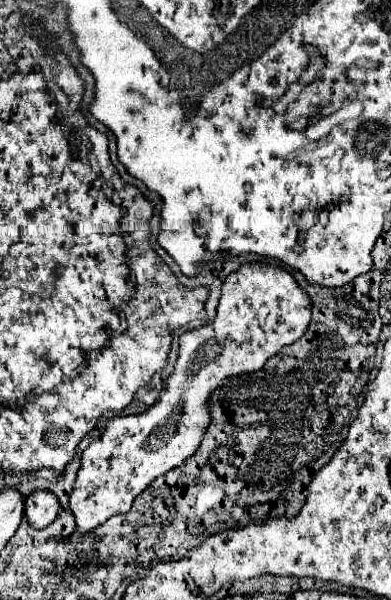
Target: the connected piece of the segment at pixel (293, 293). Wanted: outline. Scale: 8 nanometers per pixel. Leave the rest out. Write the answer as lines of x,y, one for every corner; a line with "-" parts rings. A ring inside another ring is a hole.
241,265
223,287
213,325
193,329
179,337
179,359
167,377
159,399
141,415
113,417
103,433
83,451
69,507
79,533
89,533
109,517
129,511
133,499
159,475
179,467
191,457
209,427
209,397
225,379
259,371
265,361
285,345
295,343
309,325
311,301
295,279
273,265

